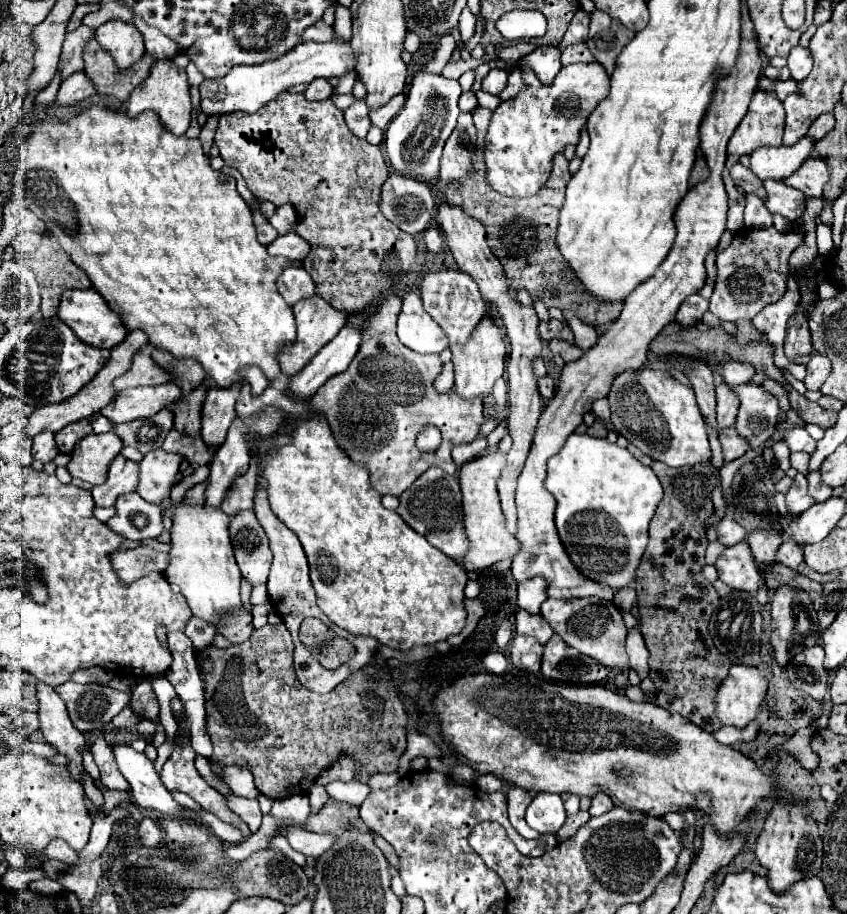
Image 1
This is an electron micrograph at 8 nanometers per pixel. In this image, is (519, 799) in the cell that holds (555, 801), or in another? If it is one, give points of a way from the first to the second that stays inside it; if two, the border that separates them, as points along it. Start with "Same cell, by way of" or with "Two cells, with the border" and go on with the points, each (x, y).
Two cells, with the border (533, 795), (533, 800), (531, 801), (531, 804), (527, 807), (525, 819), (527, 825), (535, 829), (535, 831), (538, 831), (540, 834)

